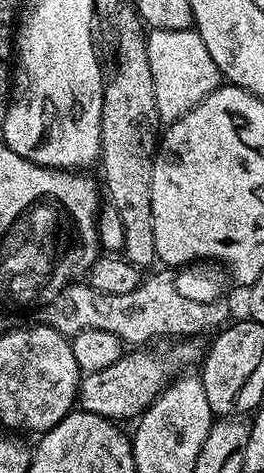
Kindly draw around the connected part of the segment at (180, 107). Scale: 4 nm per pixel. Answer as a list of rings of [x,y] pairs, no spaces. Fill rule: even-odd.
[[[193,27],[184,30],[153,29],[146,37],[148,50],[148,70],[152,70],[152,86],[156,90],[156,110],[163,125],[175,124],[184,114],[188,114],[208,94],[215,92],[223,83],[204,38]]]

